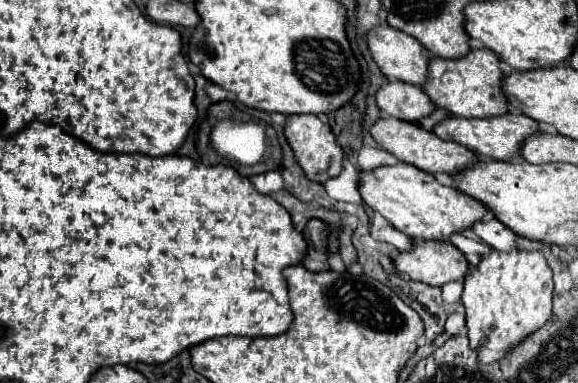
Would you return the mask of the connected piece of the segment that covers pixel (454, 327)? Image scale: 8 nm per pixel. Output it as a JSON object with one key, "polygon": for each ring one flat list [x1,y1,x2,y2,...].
{"polygon":[[454,312,454,314,446,320,446,332,448,332,450,336,458,336,464,326,466,326,466,320,464,320,464,316,458,314,458,312]]}

